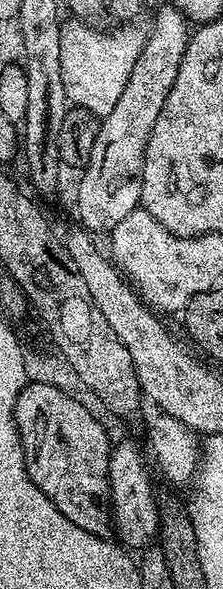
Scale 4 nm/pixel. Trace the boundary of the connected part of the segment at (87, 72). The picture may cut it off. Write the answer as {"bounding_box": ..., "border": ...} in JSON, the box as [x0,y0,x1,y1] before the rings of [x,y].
{"bounding_box":[60,18,146,118],"border":[[[72,18],[60,25],[60,45],[62,46],[62,78],[69,101],[77,108],[90,110],[98,118],[103,118],[114,110],[122,90],[134,70],[134,62],[142,54],[146,39],[145,29],[136,26],[120,26],[113,32],[99,32],[91,23]]]}

